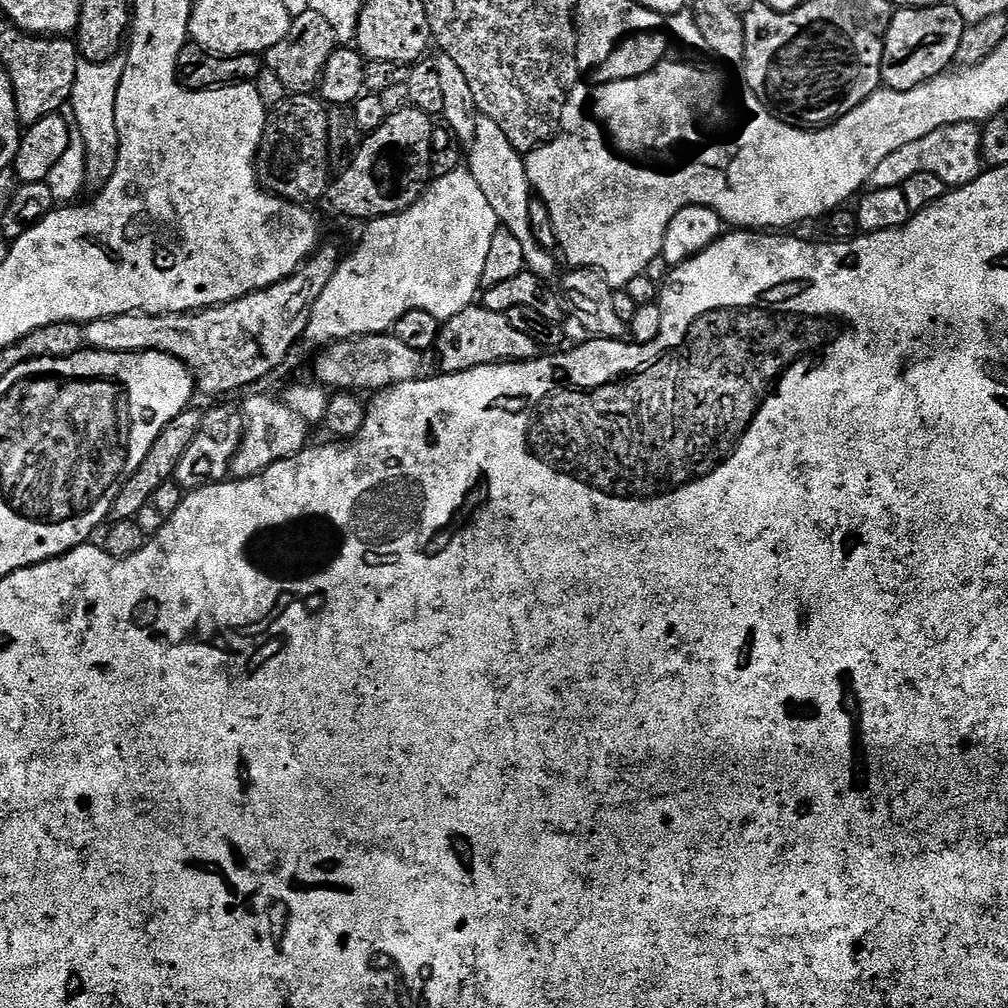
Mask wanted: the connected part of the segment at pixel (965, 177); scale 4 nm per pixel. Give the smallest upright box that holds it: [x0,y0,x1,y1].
[870,123,984,189]

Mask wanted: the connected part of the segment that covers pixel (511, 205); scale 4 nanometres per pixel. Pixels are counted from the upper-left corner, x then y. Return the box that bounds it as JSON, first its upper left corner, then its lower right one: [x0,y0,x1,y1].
[466,115,556,282]

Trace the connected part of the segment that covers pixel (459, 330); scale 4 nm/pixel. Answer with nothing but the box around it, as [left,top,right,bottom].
[435,306,542,374]

